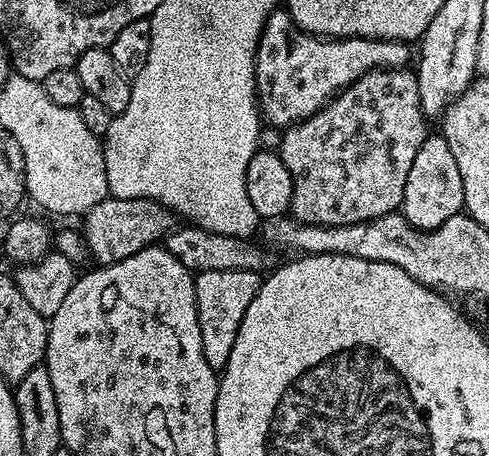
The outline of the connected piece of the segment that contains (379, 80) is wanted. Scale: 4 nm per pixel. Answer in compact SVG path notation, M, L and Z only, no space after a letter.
M376 68L373 72L367 72L362 78L339 92L326 107L321 108L308 120L301 120L299 124L291 125L283 129L278 145L278 151L282 162L286 162L286 170L290 170L294 182L294 194L292 195L291 215L302 224L321 224L322 226L350 226L370 222L376 218L382 218L386 214L397 211L404 203L404 191L406 190L406 177L410 175L410 165L418 155L418 146L422 146L424 137L429 135L429 121L424 115L422 102L418 96L418 82L415 71L408 68Z

